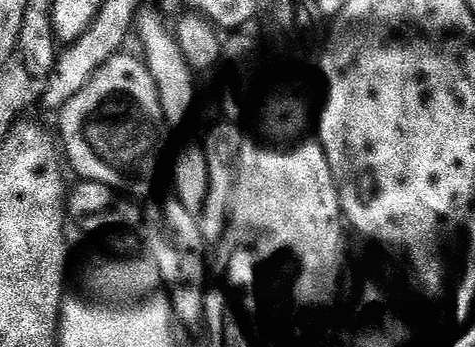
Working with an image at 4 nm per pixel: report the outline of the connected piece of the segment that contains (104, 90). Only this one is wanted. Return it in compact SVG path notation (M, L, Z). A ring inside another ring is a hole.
M127 52L109 58L85 91L65 103L58 114L57 133L66 164L70 168L72 165L82 180L109 185L139 198L149 196L159 181L169 126L163 117L159 88L146 61Z

